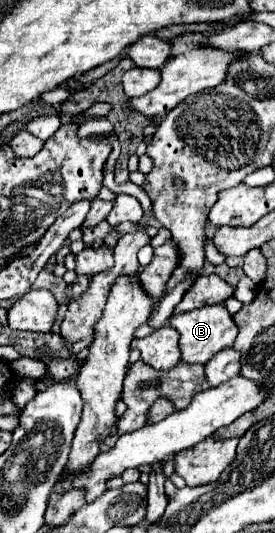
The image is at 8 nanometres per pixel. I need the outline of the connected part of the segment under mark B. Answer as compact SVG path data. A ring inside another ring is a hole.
M210 305L210 307L200 307L196 311L190 311L190 313L172 315L168 325L180 333L180 353L182 353L182 359L188 363L204 365L220 349L232 347L232 343L236 339L236 325L224 305Z

